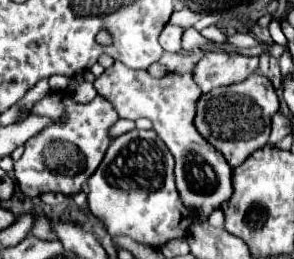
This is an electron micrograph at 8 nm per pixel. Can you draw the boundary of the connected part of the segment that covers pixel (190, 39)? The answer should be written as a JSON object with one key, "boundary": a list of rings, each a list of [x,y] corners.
{"boundary":[[[194,28],[186,29],[182,35],[182,49],[186,51],[190,51],[191,49],[199,47],[202,44],[210,45],[211,50],[223,52],[220,48],[217,48],[213,44],[211,44],[206,38],[204,38],[200,32],[198,32]]]}

